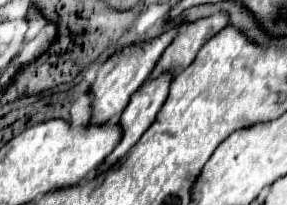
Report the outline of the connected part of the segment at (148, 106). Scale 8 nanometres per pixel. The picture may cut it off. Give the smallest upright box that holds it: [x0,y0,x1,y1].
[97,73,173,175]

